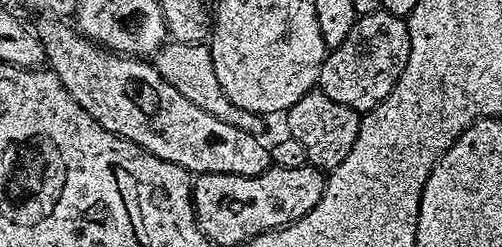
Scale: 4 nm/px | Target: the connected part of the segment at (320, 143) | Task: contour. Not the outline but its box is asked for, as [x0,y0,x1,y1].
[285,91,361,171]

